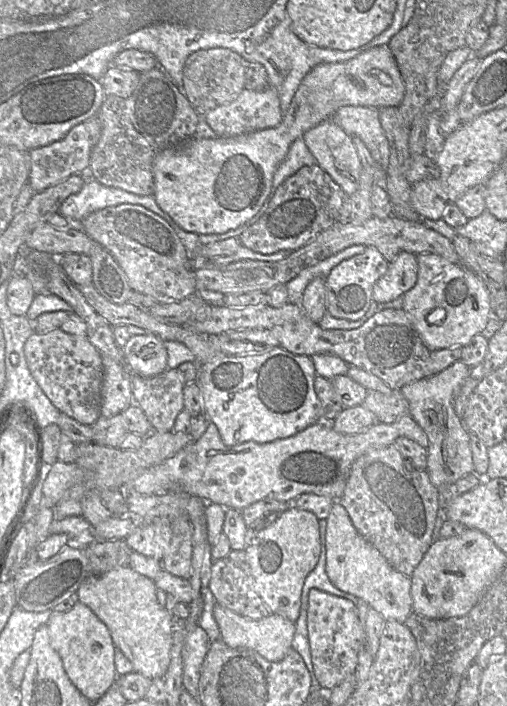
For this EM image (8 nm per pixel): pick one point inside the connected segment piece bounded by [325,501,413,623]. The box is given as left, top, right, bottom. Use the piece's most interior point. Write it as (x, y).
(353, 565)

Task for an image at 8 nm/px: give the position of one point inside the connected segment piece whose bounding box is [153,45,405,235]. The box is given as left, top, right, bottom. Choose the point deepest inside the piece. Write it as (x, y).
(208, 186)

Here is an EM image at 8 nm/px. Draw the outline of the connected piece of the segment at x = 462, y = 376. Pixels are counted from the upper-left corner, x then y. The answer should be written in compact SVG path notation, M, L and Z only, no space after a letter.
M459 360L434 376L412 382L400 389L408 401L410 416L427 434L426 470L431 482L438 488L474 472L469 432L454 409L454 398L470 377L470 369Z

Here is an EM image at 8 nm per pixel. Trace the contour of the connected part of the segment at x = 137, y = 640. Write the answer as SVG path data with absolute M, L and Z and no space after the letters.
M129 566L101 575L89 575L76 591L78 601L88 606L108 628L115 647L131 662L134 672L150 680L164 678L172 647L172 621L157 601L154 581Z

